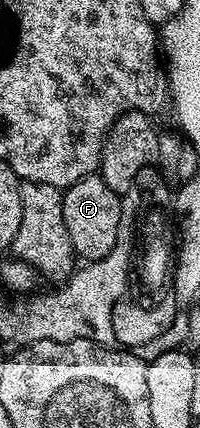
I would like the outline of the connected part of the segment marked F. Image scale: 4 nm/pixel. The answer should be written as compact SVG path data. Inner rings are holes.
M99 174L84 176L69 188L63 189L62 218L66 218L66 230L70 230L70 242L81 261L100 260L112 256L117 251L121 239L120 222L122 219L121 197Z

